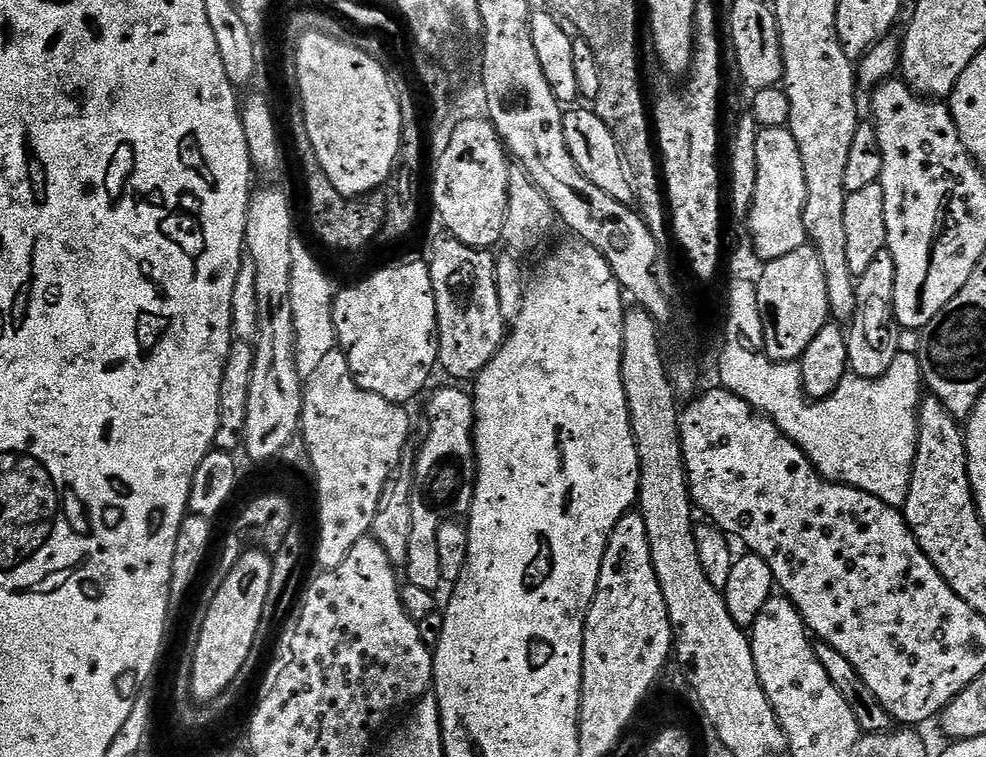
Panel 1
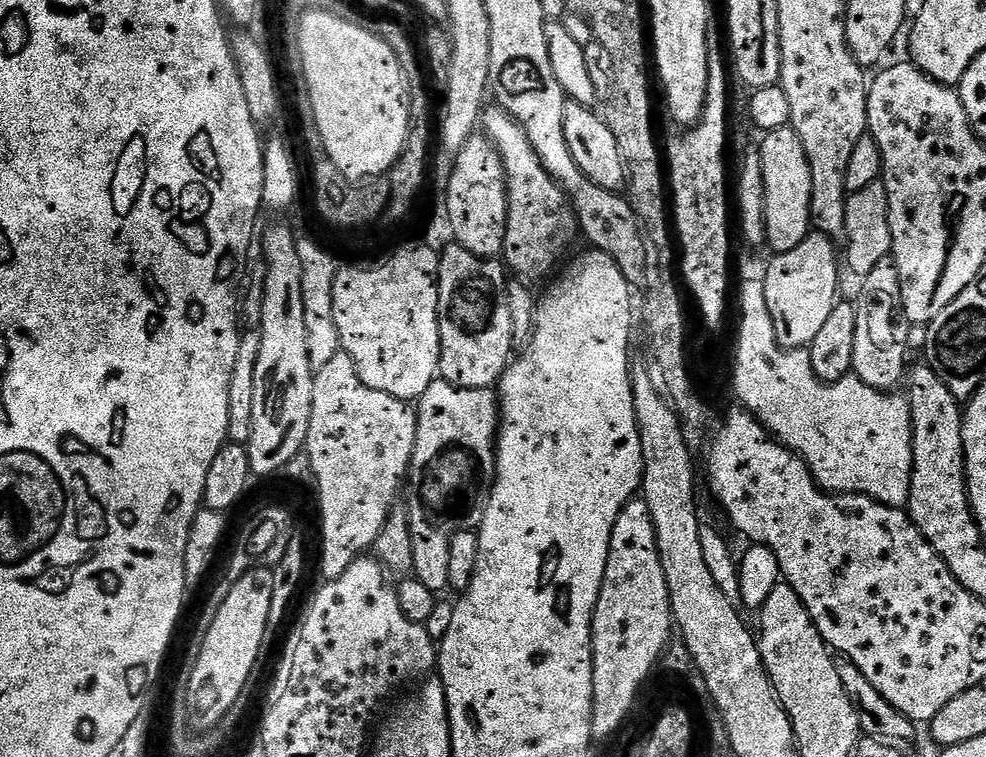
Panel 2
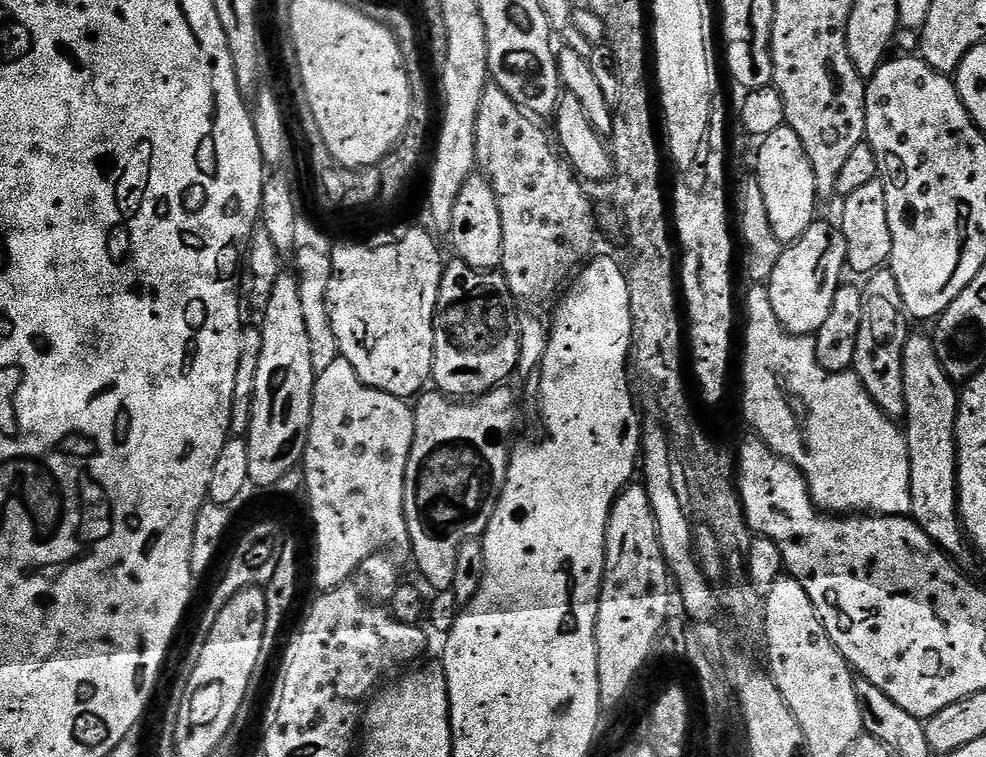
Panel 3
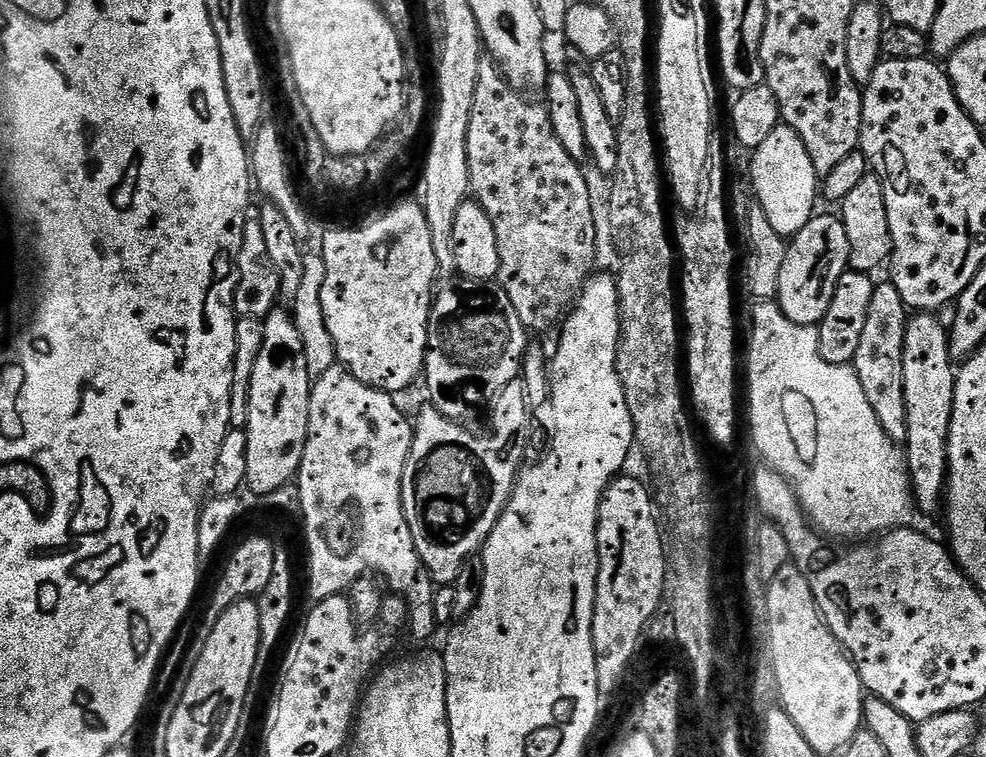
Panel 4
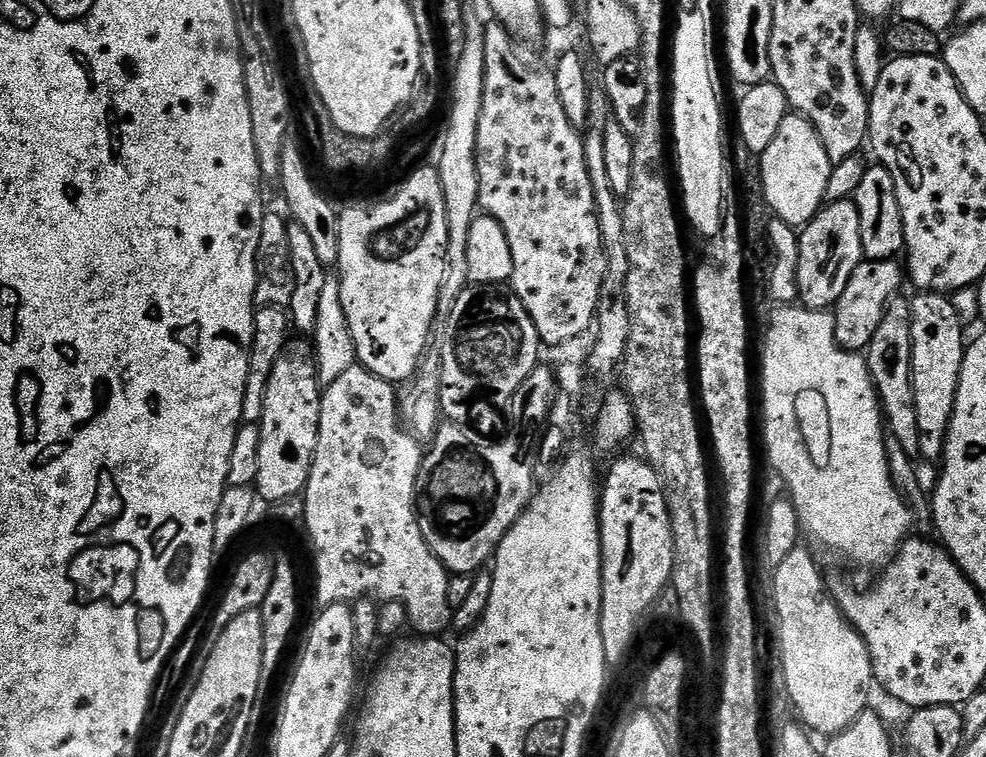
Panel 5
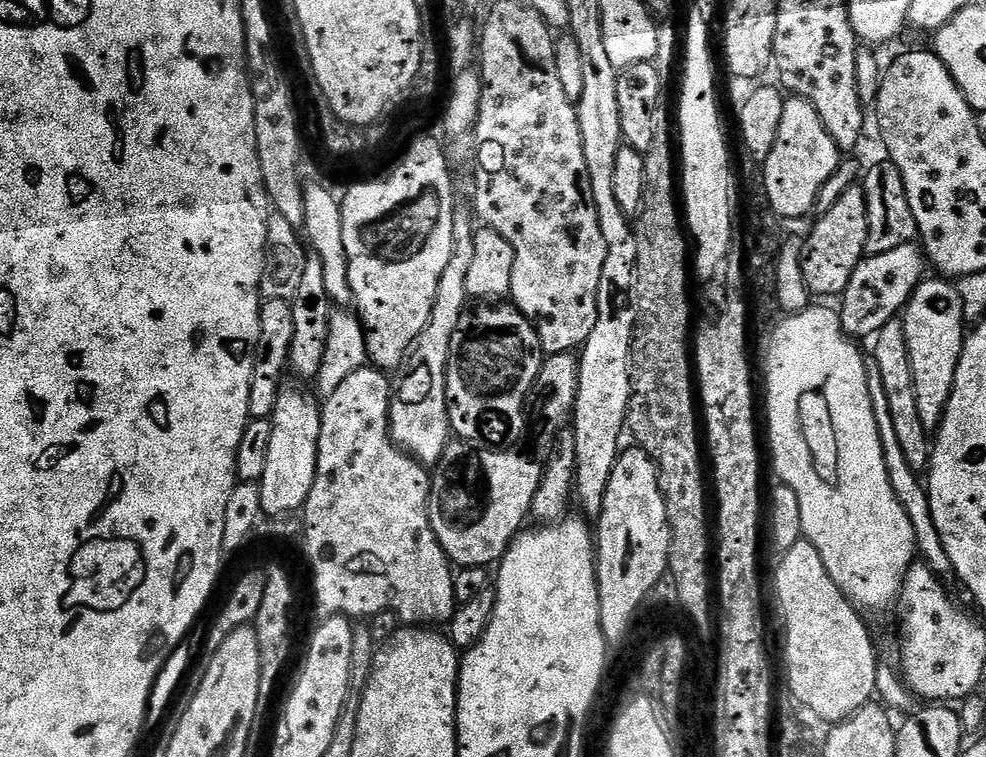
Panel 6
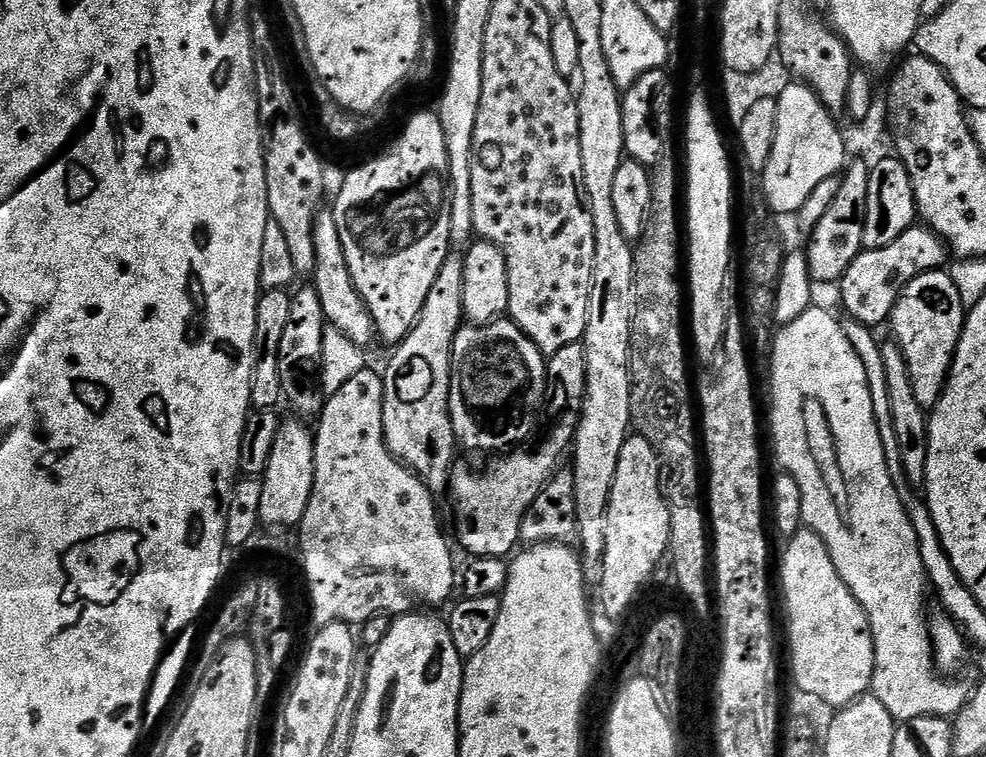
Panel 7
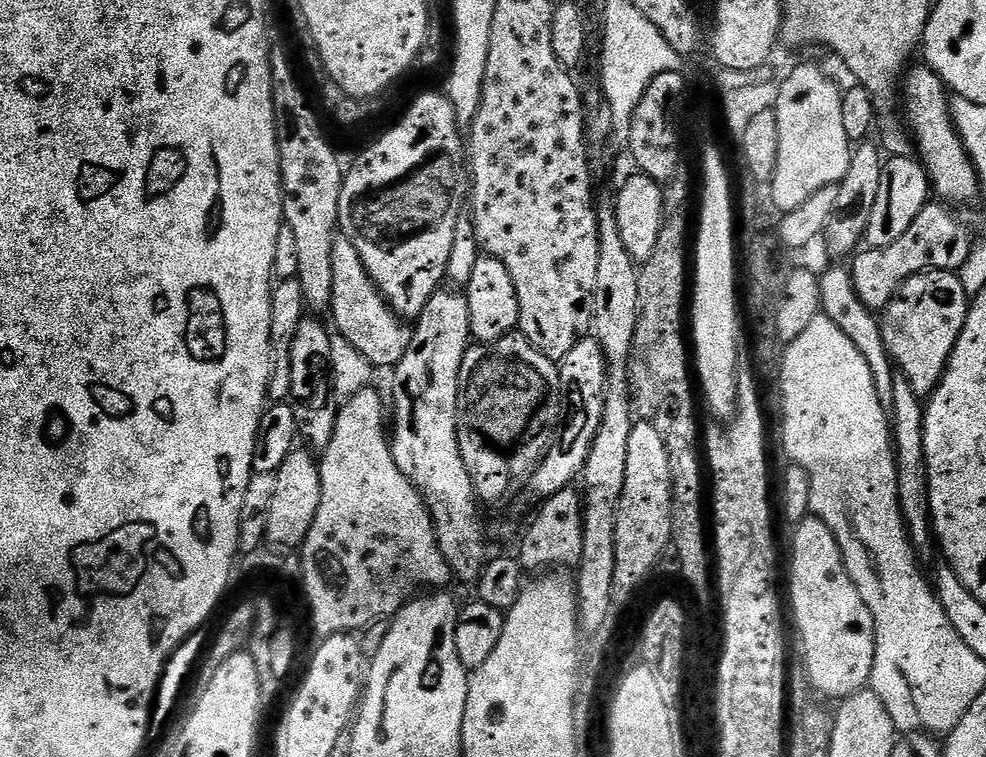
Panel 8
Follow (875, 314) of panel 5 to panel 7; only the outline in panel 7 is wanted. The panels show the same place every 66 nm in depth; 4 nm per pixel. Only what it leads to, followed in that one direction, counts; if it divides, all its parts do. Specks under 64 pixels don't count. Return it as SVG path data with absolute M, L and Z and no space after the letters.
M913 226L902 234L890 246L869 248L858 254L854 262L839 280L840 298L851 319L869 326L877 326L891 317L898 298L904 292L906 285L923 272L935 272L943 269L950 260L950 249L940 236L927 226Z

